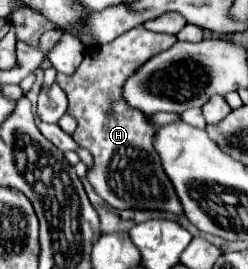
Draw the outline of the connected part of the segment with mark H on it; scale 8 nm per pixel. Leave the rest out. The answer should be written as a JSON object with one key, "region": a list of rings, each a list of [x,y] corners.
{"region":[[[143,26],[131,28],[113,42],[85,48],[85,58],[75,74],[57,76],[57,84],[65,90],[69,100],[67,112],[79,122],[73,138],[95,158],[95,166],[87,172],[87,180],[93,184],[95,192],[113,208],[163,210],[175,216],[183,216],[179,196],[171,180],[167,180],[159,154],[153,146],[157,128],[151,124],[145,112],[131,108],[123,100],[123,82],[127,82],[127,76],[133,76],[141,64],[145,64],[151,56],[171,48],[175,42],[175,34],[159,34]]]}

